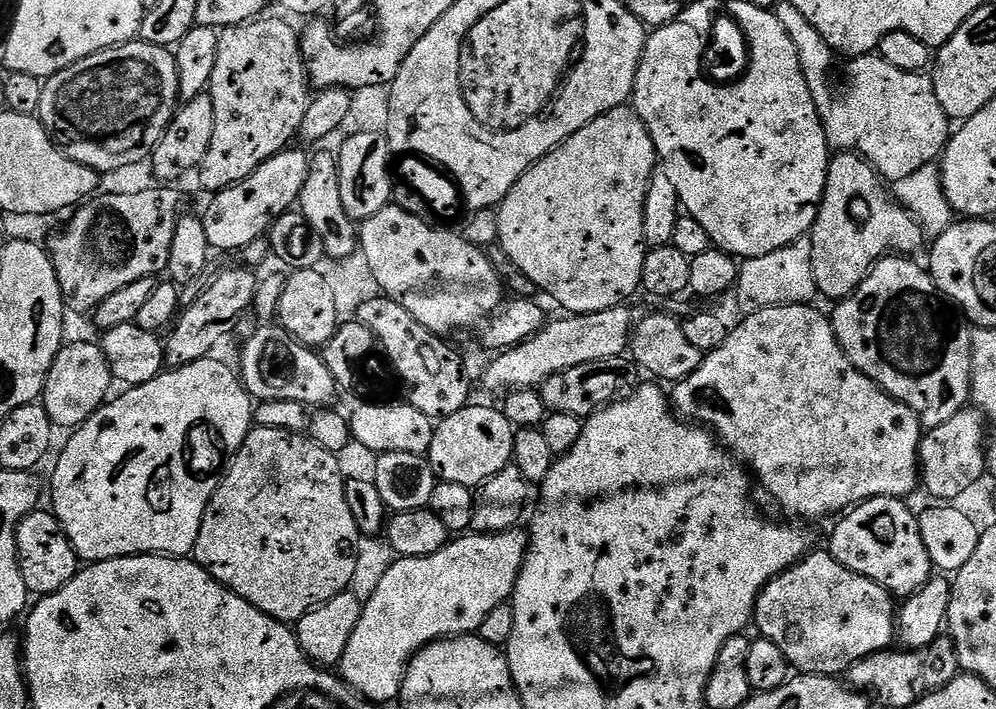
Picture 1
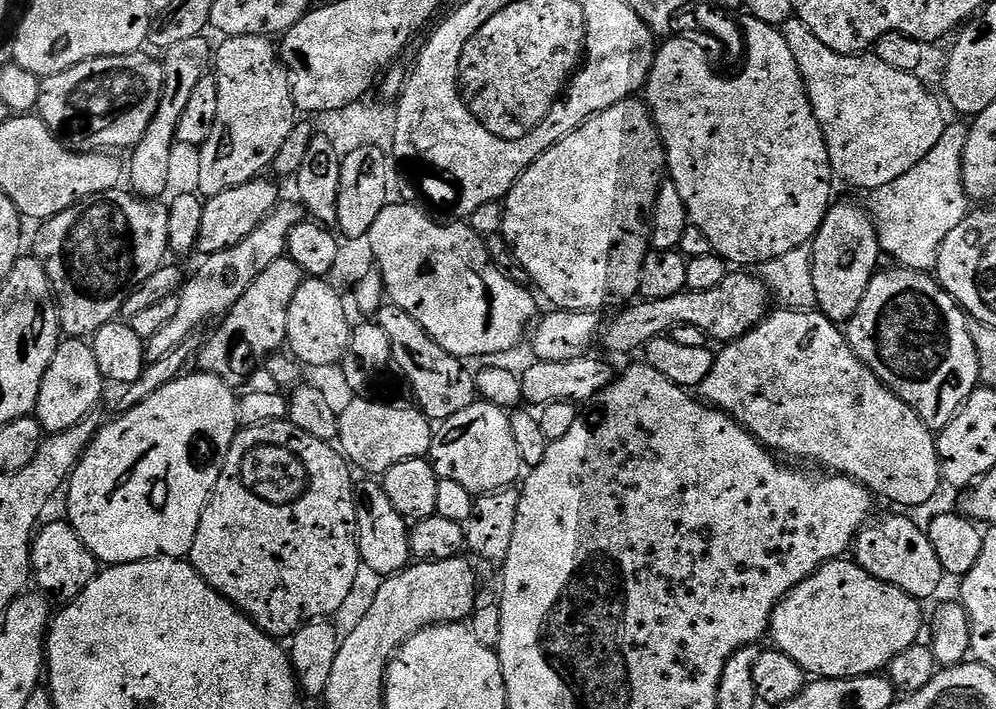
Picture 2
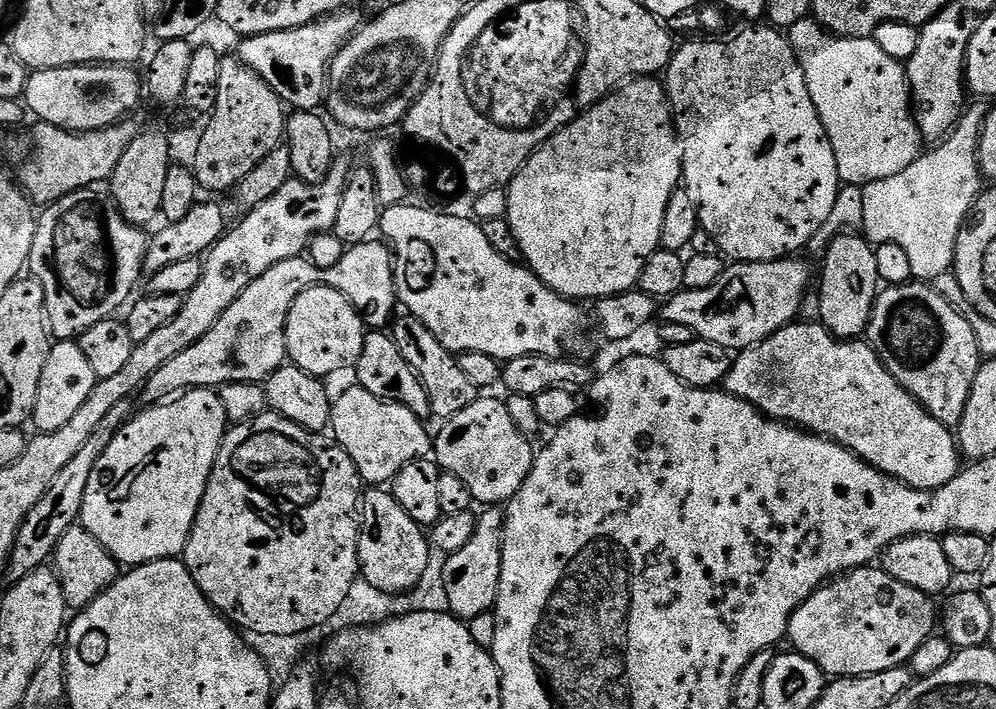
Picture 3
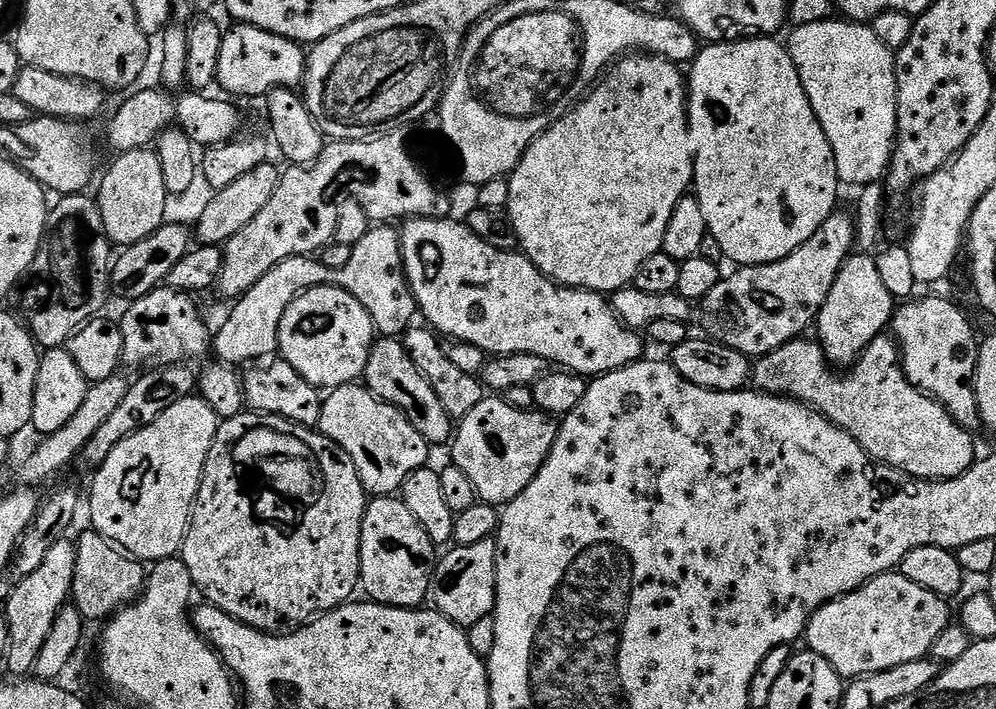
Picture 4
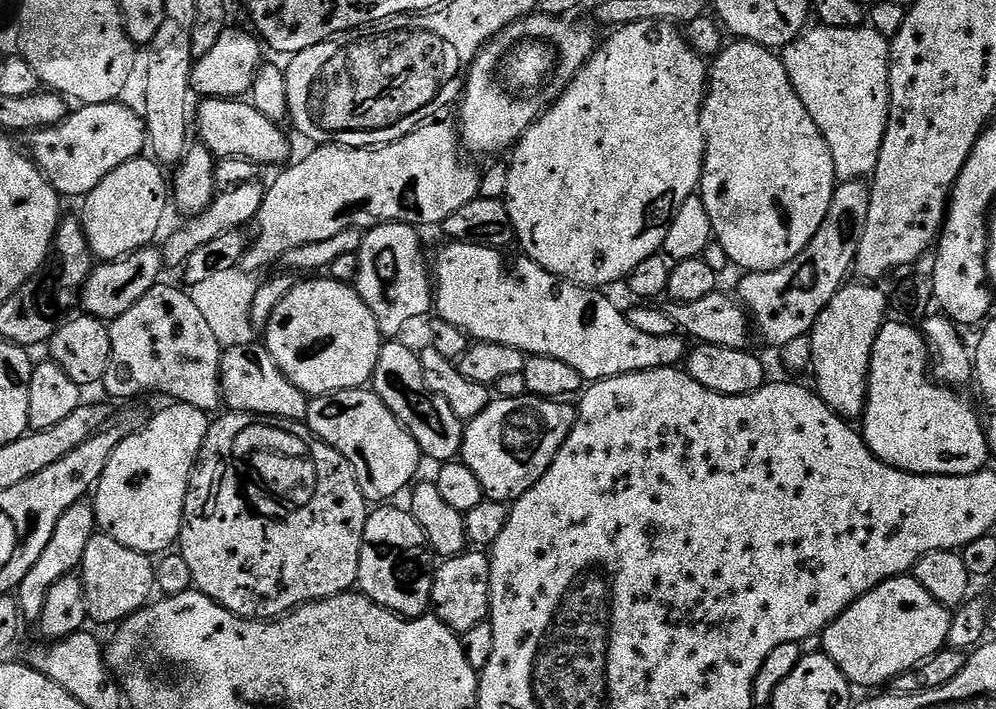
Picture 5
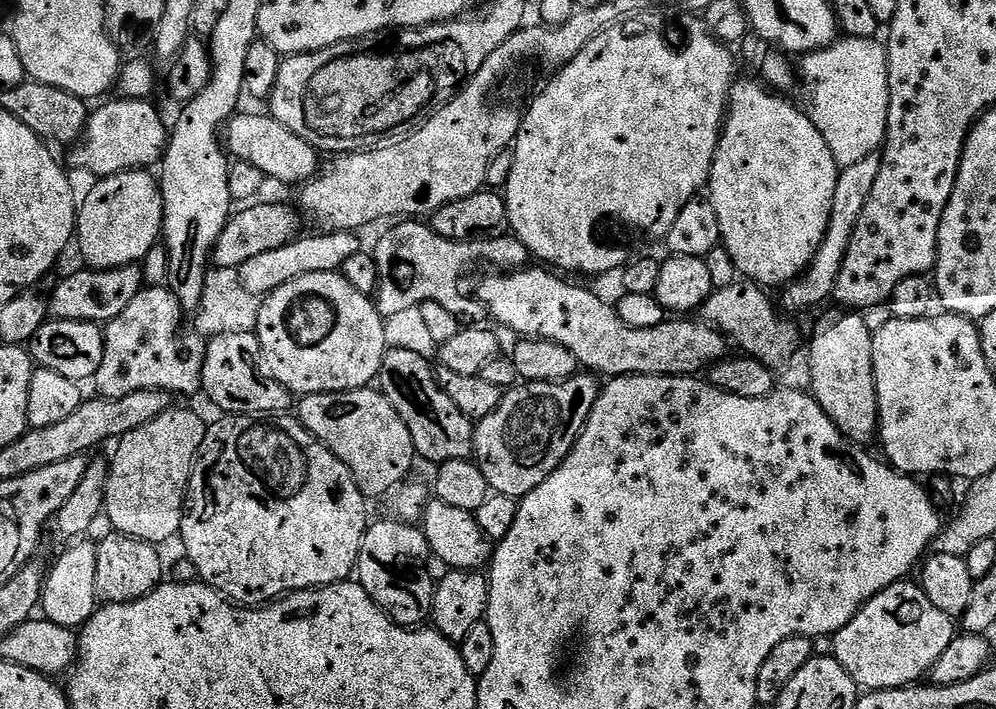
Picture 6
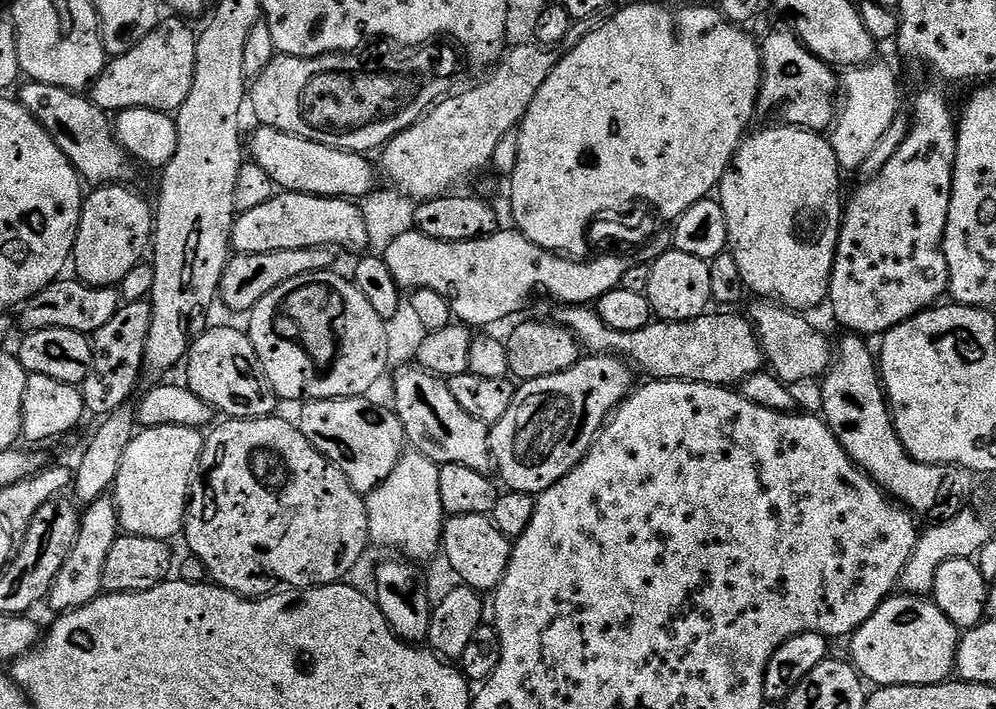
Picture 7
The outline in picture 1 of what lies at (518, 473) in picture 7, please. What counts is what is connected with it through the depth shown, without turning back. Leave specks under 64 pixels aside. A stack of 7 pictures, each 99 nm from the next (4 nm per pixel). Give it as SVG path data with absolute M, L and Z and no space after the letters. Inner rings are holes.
M473 403L458 410L458 414L443 417L435 425L436 433L426 453L433 470L440 480L458 482L458 486L476 490L494 474L512 464L512 451L516 433L514 425L504 416L499 407L487 408Z

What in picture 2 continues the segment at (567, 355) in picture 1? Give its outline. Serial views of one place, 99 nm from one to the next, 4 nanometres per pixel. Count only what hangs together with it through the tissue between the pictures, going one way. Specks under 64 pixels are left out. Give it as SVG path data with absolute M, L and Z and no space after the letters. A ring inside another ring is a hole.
M732 270L714 290L687 290L674 294L674 298L657 300L641 299L640 304L632 302L617 314L607 325L602 336L602 344L612 352L639 353L644 345L656 336L665 335L674 326L698 326L713 341L731 342L744 336L754 326L758 326L768 315L770 289L759 275L751 276L748 270ZM629 307L629 308L628 308ZM628 308L628 309L627 309ZM612 324L612 325L611 325ZM608 332L608 333L607 333Z

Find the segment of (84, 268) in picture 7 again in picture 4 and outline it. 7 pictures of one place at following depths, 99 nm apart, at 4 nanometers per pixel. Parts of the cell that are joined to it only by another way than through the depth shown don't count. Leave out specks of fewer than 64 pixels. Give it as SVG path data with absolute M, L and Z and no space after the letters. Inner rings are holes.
M155 151L122 152L115 159L108 173L99 177L98 203L102 226L109 240L113 245L127 246L142 242L165 224L167 216L164 215L168 212L170 197L166 182L162 182L162 162L158 162Z

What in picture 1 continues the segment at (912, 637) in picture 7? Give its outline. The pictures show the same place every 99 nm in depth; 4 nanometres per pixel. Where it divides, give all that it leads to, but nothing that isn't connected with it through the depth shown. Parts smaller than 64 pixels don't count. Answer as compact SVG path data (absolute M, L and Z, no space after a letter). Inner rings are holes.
M809 551L808 555L762 590L756 603L754 628L765 640L774 642L793 669L809 676L839 677L855 660L893 647L898 636L898 604L891 592L862 574L854 574L832 557L831 551Z

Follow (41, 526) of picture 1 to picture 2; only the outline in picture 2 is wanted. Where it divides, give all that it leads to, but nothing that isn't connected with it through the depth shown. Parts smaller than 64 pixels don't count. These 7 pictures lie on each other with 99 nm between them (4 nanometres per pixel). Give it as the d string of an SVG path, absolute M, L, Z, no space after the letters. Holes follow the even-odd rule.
M60 518L53 524L46 524L35 533L32 542L31 579L45 597L67 602L82 594L86 586L90 586L98 571L98 561L94 553L84 545L82 538L78 538L67 519Z

